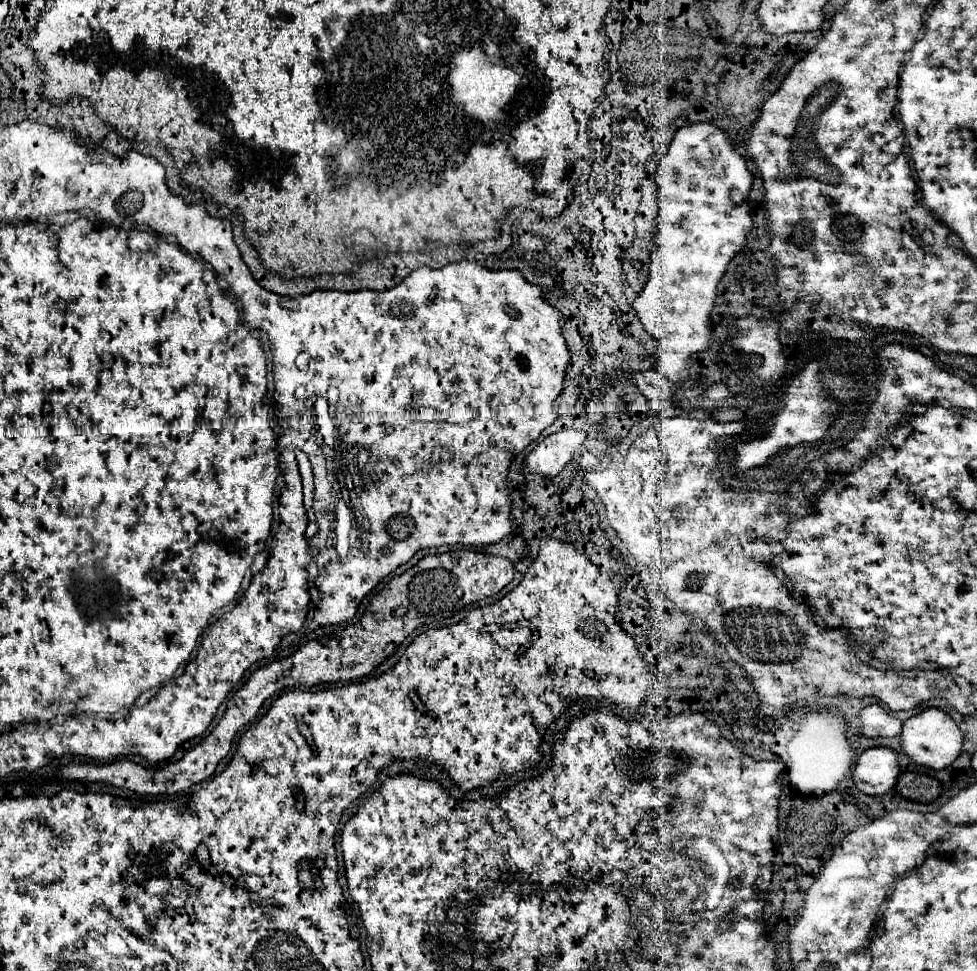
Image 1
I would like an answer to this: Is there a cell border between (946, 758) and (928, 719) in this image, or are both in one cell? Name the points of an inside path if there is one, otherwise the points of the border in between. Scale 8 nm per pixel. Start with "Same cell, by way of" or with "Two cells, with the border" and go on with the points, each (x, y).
Same cell, by way of (937, 739)

